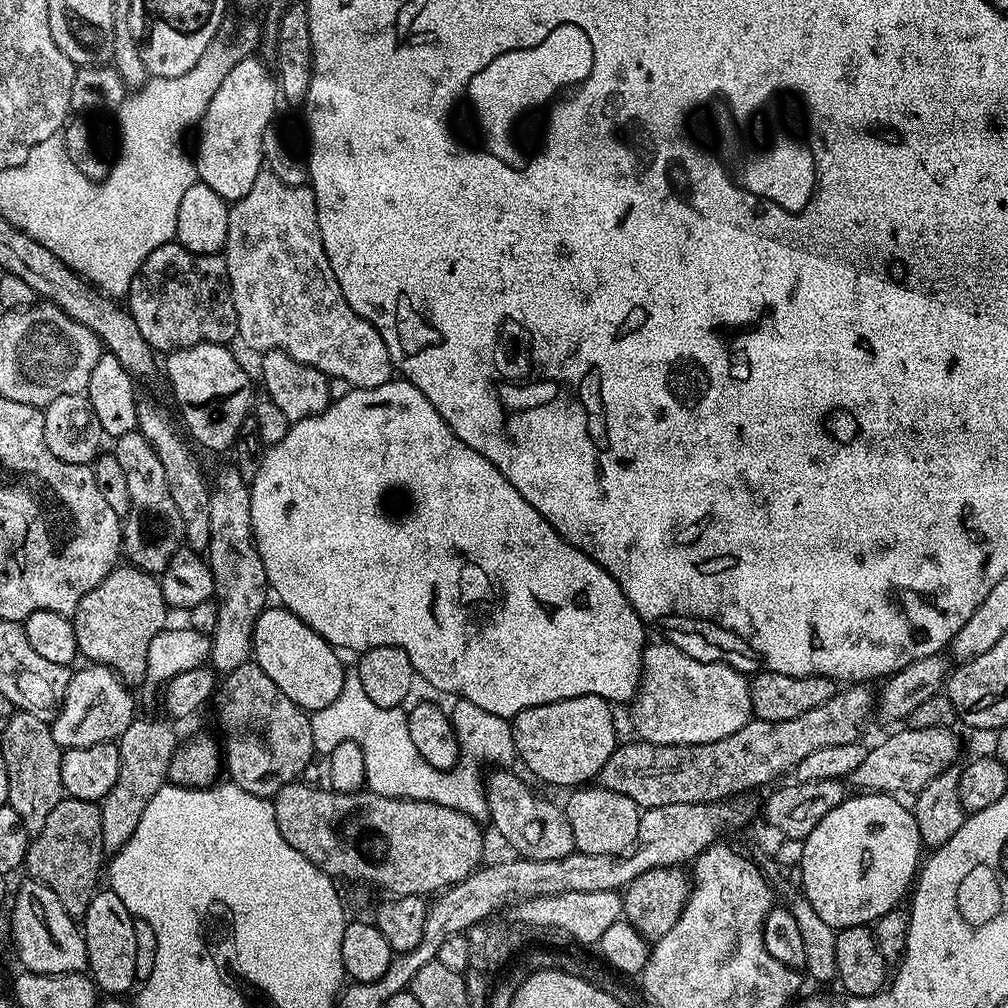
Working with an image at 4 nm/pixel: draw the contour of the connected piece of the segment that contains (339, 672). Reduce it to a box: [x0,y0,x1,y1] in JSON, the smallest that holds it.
[252,606,346,712]

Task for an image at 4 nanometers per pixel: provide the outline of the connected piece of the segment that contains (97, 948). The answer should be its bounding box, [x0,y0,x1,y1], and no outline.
[82,890,137,998]

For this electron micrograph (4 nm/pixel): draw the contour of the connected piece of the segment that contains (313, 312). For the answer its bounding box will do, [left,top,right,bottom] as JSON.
[222,170,394,388]

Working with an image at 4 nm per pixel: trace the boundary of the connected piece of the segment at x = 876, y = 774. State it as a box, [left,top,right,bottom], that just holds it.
[846,728,960,794]

